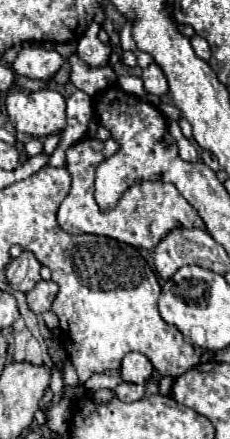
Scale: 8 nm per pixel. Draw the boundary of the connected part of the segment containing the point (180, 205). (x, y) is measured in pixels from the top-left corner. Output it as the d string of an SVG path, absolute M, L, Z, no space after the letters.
M80 139L66 151L66 169L72 175L72 189L58 209L58 223L70 235L104 235L120 243L128 243L138 249L152 251L154 245L170 231L174 225L198 225L204 227L196 209L180 195L178 189L162 181L140 181L132 185L120 199L114 211L102 213L94 201L94 171L104 159L102 141L98 139Z

